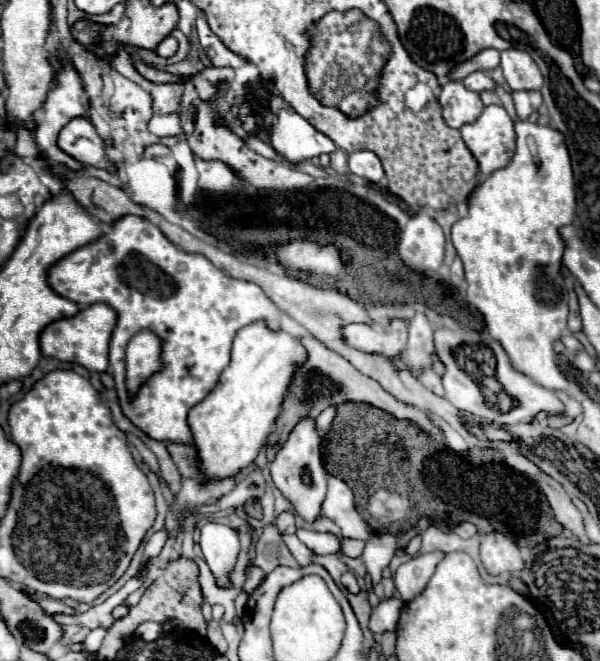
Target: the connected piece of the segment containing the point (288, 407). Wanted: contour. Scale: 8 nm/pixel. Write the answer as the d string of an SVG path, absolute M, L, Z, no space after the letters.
M305 335L301 337L303 347L307 349L307 361L305 365L299 365L299 369L293 373L291 379L291 389L287 393L287 397L283 399L283 409L279 413L279 417L275 419L275 427L271 431L271 435L267 437L267 461L273 461L277 451L283 447L283 443L287 441L291 429L303 419L303 417L311 417L315 419L321 411L325 411L331 405L341 405L345 401L355 401L355 403L369 403L377 409L383 409L387 413L391 413L397 419L405 419L411 421L413 425L417 425L421 431L425 431L427 435L439 435L443 437L443 431L429 419L429 415L425 411L419 411L411 405L405 405L401 401L397 401L393 395L389 395L375 379L359 373L359 369L355 369L343 355L335 353L333 349L327 349L319 339L315 339L313 335Z

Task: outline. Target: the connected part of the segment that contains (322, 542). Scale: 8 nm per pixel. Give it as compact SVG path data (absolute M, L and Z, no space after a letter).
M297 529L297 537L317 555L329 555L329 553L337 553L341 549L339 539L329 533L315 533L315 531L307 531L307 529Z

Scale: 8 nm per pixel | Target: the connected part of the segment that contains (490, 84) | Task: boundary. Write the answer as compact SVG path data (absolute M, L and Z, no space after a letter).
M481 71L471 73L467 79L463 79L463 85L467 89L471 89L471 91L477 91L477 93L481 93L481 91L495 91L495 81L489 75L481 73Z

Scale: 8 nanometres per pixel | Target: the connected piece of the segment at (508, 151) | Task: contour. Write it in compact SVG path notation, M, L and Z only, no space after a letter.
M501 105L485 107L477 121L461 127L461 135L475 155L481 175L505 167L515 151L513 121Z

